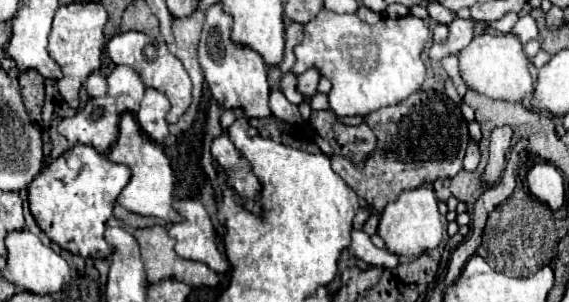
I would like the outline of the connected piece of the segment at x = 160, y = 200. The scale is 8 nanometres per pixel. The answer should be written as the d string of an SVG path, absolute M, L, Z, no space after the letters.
M125 112L125 116L121 116L119 138L113 144L113 148L109 150L109 160L117 162L117 164L125 164L131 170L129 184L117 196L117 202L123 208L127 208L129 212L141 214L141 216L161 218L165 222L181 222L181 216L171 206L173 204L173 186L175 186L175 180L173 180L173 170L171 170L169 158L165 156L165 152L153 140L149 140L141 132L141 126L135 120L135 114Z

